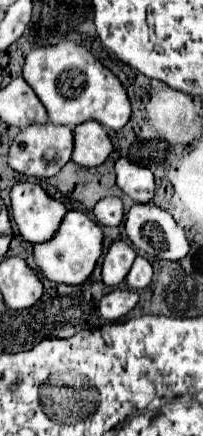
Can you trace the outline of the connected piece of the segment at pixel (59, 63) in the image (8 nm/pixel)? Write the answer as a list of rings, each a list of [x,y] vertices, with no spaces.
[[[59,42],[55,46],[31,50],[25,58],[23,78],[47,108],[53,124],[75,128],[87,120],[97,120],[101,126],[119,132],[131,118],[131,104],[119,78],[107,70],[85,46],[75,42]]]

